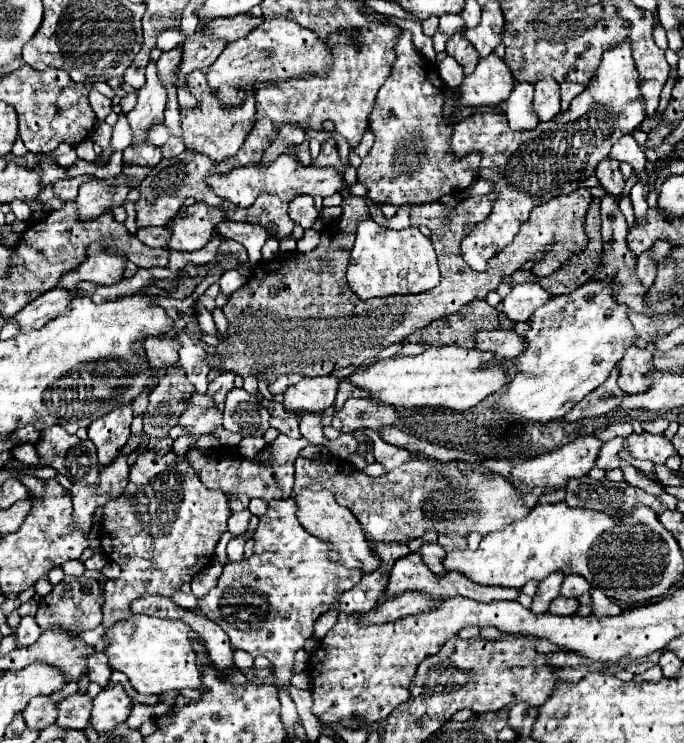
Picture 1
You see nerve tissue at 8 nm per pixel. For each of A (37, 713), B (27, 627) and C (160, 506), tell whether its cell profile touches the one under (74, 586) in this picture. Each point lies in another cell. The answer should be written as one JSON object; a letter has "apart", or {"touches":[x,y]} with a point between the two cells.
{"A":"apart","B":{"touches":[37,624]},"C":{"touches":[102,614]}}

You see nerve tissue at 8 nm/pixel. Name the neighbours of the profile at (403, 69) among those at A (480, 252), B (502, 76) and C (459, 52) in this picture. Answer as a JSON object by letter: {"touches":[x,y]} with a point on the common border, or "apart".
{"A":{"touches":[470,152]},"B":{"touches":[461,103]},"C":"apart"}

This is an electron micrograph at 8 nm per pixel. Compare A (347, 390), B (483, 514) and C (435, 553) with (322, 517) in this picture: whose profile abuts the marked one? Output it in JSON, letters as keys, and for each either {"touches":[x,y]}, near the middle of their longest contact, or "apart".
{"A":"apart","B":{"touches":[340,505]},"C":"apart"}

